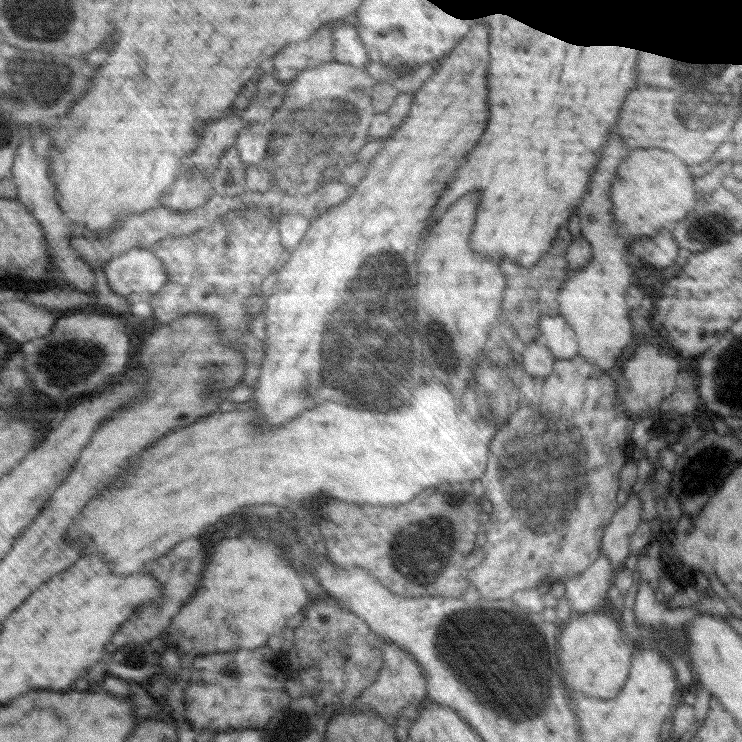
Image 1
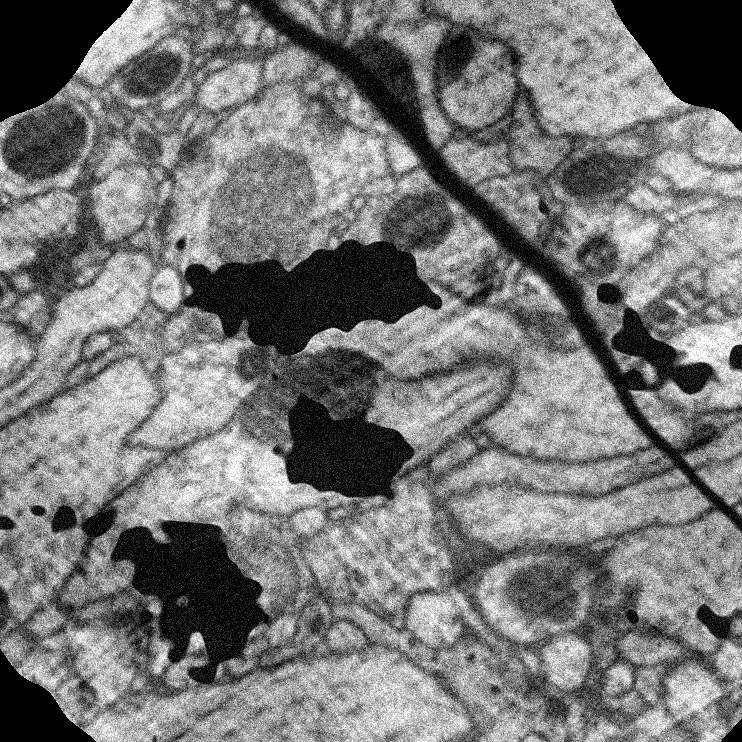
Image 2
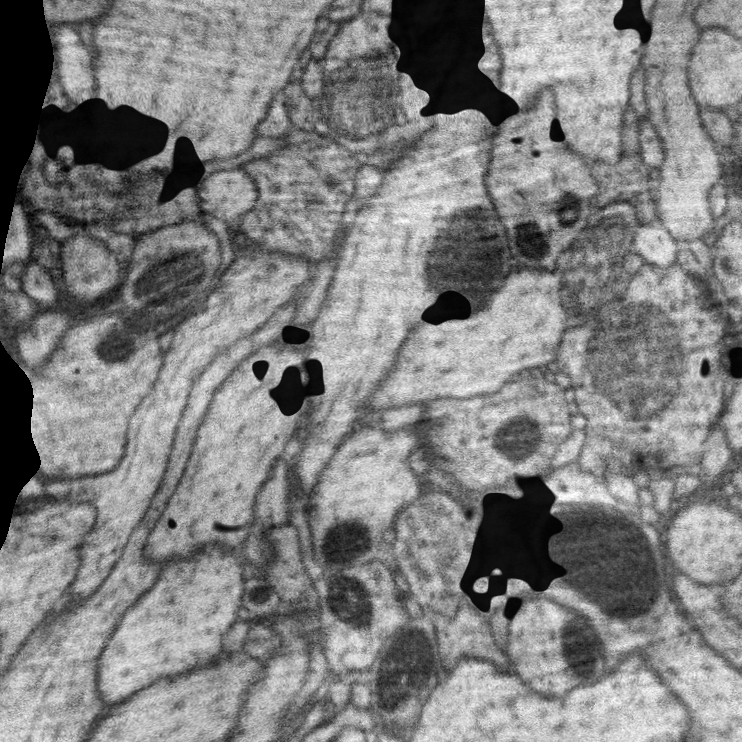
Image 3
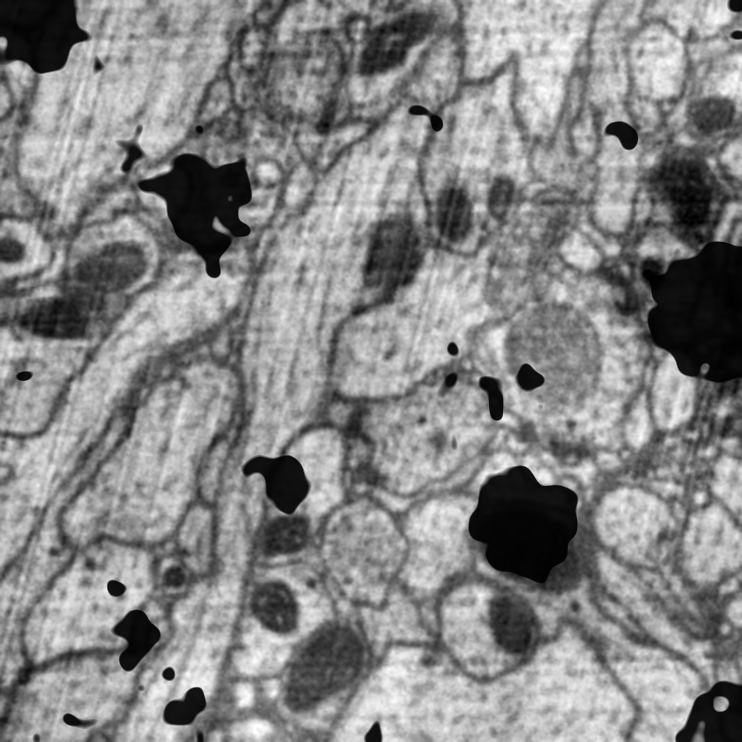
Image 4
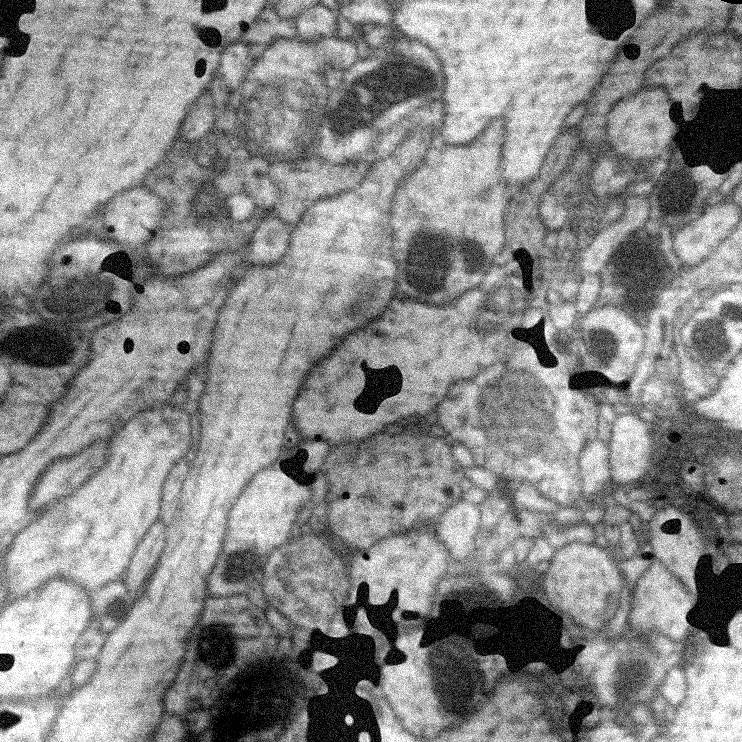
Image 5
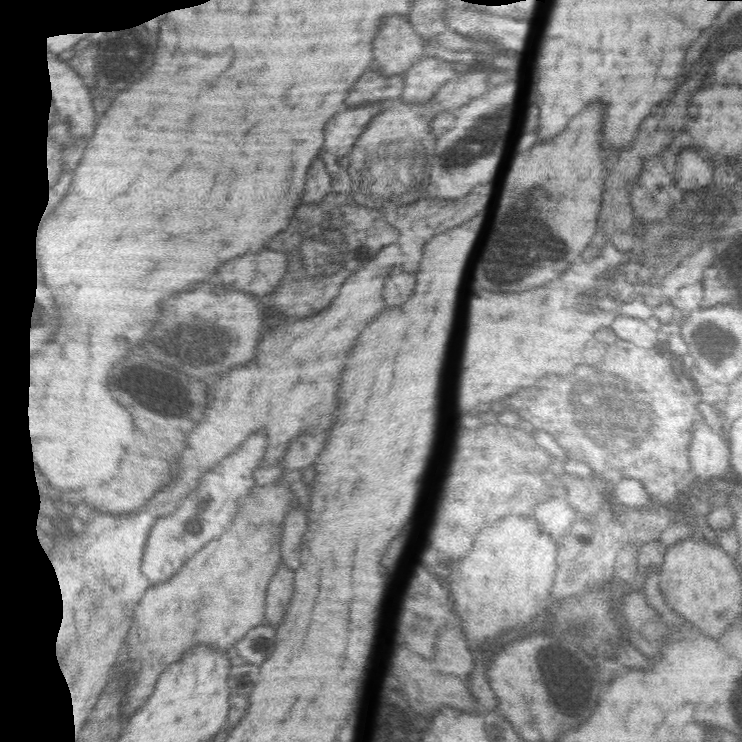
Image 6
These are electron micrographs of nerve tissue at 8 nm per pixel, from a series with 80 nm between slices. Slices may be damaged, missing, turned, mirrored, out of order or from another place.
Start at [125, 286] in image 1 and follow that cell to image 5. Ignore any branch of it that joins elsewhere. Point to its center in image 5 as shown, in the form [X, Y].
[132, 219]

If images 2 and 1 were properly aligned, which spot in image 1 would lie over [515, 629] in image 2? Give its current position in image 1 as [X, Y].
[75, 322]

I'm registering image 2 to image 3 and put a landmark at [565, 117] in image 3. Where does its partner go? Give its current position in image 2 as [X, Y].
[121, 422]

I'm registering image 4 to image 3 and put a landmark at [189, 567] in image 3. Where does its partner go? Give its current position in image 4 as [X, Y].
[113, 538]

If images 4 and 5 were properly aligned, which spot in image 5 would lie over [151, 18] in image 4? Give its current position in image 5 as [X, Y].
[135, 22]

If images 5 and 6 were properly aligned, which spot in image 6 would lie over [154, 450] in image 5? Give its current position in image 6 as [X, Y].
[261, 515]

